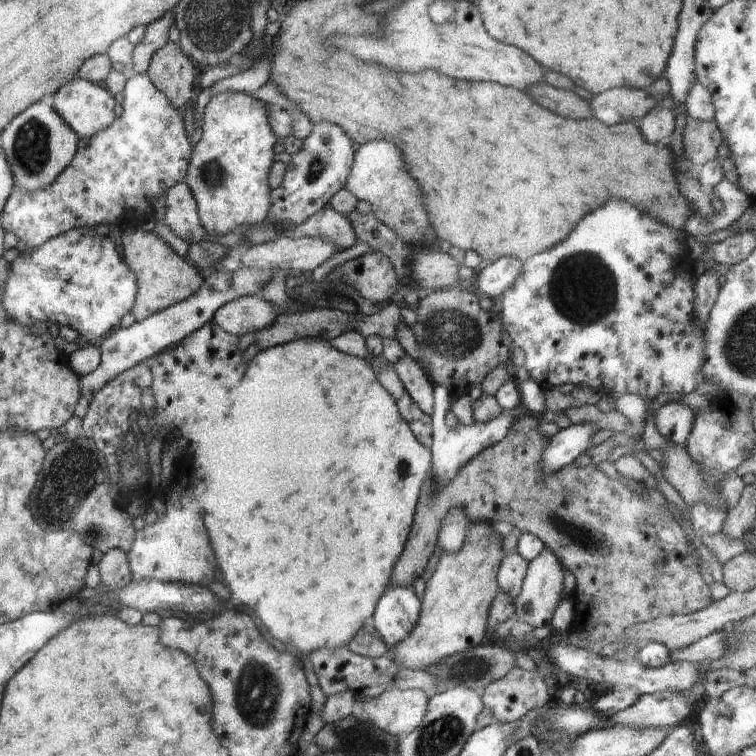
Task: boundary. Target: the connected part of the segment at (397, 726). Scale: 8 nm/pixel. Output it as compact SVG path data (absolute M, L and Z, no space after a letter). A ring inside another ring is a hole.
M392 689L386 690L386 692L382 692L382 694L378 694L378 696L374 696L374 698L368 698L368 700L364 700L359 707L356 707L356 711L354 712L354 716L358 718L358 720L362 720L362 722L368 722L368 724L374 724L376 728L380 728L384 732L388 732L388 734L392 734L392 736L398 736L398 734L410 734L419 724L422 722L422 718L426 714L427 704L429 697L427 694L420 689Z

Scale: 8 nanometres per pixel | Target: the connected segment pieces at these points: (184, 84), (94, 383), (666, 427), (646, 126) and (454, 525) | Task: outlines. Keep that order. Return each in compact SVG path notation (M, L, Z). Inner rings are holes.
M172 41L154 52L147 70L153 85L166 95L172 106L181 110L186 102L195 99L200 72L180 45Z
M246 268L234 270L234 272L217 270L213 273L207 273L200 290L186 300L155 312L144 320L136 321L130 327L116 327L98 343L101 350L100 366L94 372L79 378L81 394L92 398L96 392L100 392L108 382L112 382L125 370L176 346L183 338L210 323L216 310L227 302L232 302L241 296L260 297L264 286L270 282L276 271L274 268L272 270Z
M670 401L655 412L656 429L670 443L685 446L694 426L694 414L688 405Z
M658 104L639 119L636 124L642 130L642 136L652 144L668 144L676 129L677 113L674 110L660 107Z
M458 506L450 508L441 522L436 539L436 544L442 548L443 553L456 552L458 548L462 548L470 523L471 520L468 519L468 514L464 510Z

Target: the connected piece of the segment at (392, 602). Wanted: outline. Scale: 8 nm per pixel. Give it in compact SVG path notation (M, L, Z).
M388 587L372 614L374 628L389 648L404 642L418 618L421 601L413 588Z

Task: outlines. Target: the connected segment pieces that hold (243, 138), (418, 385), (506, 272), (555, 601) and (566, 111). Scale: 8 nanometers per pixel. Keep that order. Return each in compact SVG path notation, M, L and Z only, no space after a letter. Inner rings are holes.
M221 92L209 98L202 118L202 137L192 150L185 181L194 195L202 228L208 236L222 236L246 226L256 226L268 220L270 184L268 175L274 164L274 146L279 142L268 122L269 106L252 95L241 92Z
M404 353L404 356L394 365L394 370L396 370L398 378L402 380L402 384L408 391L410 398L416 402L418 408L424 414L431 417L434 411L432 410L434 404L432 391L434 386L428 380L424 368L419 361Z
M500 258L491 263L485 263L478 268L476 292L480 296L502 298L502 294L514 284L516 276L520 274L524 262L514 258Z
M550 548L542 550L536 558L528 563L526 576L522 583L522 590L515 598L515 616L518 621L530 624L530 626L541 627L550 625L550 621L558 608L558 604L562 602L564 594L564 571L562 562L558 560L558 556L554 554Z
M536 84L530 90L526 90L534 102L540 106L548 108L554 114L566 116L566 118L588 118L590 116L590 106L582 98L578 98L574 92L566 90L556 90L550 84Z

